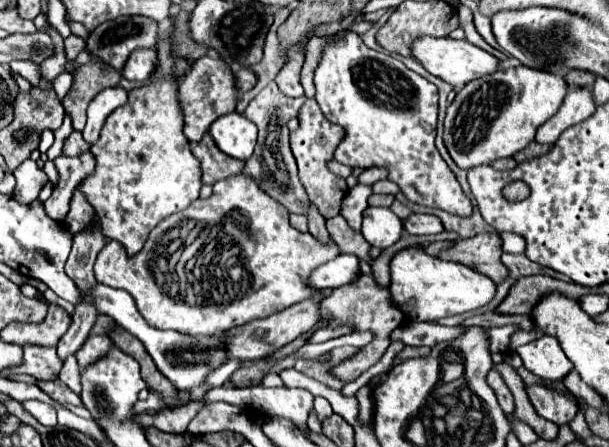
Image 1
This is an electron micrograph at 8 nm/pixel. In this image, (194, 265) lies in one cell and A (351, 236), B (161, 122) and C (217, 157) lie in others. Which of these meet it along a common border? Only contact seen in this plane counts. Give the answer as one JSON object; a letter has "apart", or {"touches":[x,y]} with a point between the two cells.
{"A":{"touches":[337,246]},"B":{"touches":[149,232]},"C":{"touches":[227,177]}}

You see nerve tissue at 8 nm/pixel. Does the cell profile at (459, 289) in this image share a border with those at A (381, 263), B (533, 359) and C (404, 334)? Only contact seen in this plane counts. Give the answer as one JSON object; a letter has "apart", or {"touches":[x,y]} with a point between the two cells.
{"A":{"touches":[388,266]},"B":"apart","C":{"touches":[422,321]}}

